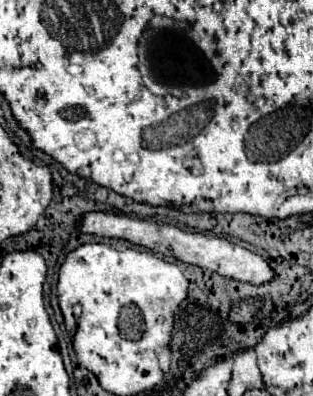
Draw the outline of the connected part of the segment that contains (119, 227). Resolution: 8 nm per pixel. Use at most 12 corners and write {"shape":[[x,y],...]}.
{"shape":[[85,213],[81,231],[125,239],[253,285],[275,271],[223,237]]}

